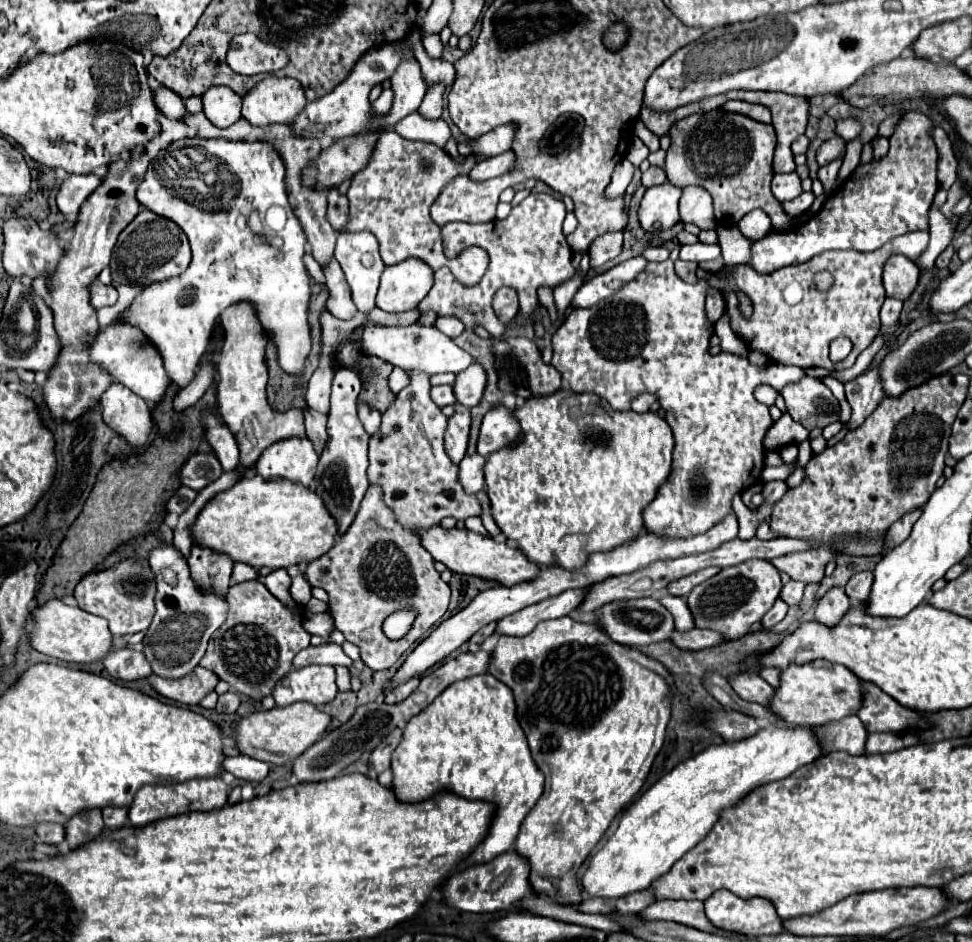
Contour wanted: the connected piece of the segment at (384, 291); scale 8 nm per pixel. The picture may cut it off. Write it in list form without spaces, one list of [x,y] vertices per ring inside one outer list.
[[[410,258],[406,262],[386,266],[376,306],[384,312],[408,312],[418,306],[418,302],[430,292],[434,282],[434,270],[426,266],[420,258]]]

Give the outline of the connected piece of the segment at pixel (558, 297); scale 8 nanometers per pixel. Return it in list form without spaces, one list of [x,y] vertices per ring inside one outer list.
[[[574,274],[572,280],[564,282],[564,284],[558,286],[558,288],[554,288],[554,300],[556,300],[556,308],[558,308],[558,316],[560,316],[560,318],[564,318],[566,308],[570,306],[570,300],[572,300],[574,294],[578,292],[578,288],[582,286],[582,280],[584,280],[584,276]]]

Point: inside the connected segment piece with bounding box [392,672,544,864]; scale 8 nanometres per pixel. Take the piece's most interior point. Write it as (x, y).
(468, 740)

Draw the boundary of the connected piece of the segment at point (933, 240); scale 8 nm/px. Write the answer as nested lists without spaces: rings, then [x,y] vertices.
[[[932,206],[930,210],[930,244],[926,248],[926,254],[922,254],[916,264],[920,268],[932,268],[936,258],[944,252],[944,248],[950,244],[952,240],[952,234],[954,234],[956,226],[938,210]]]

